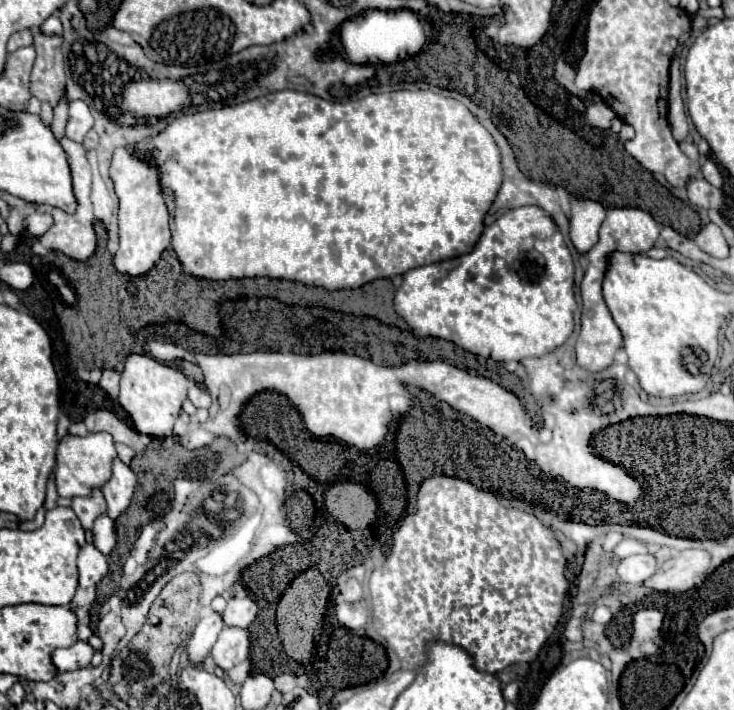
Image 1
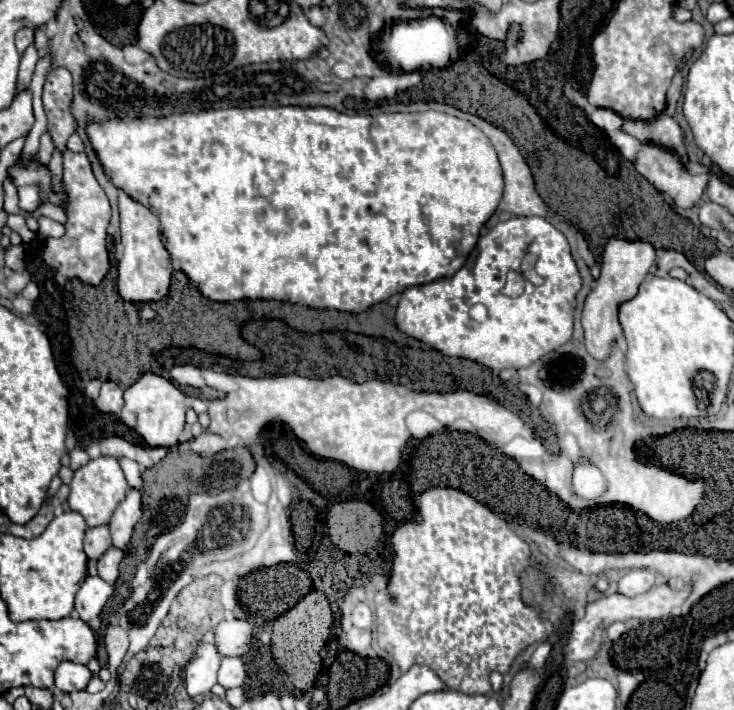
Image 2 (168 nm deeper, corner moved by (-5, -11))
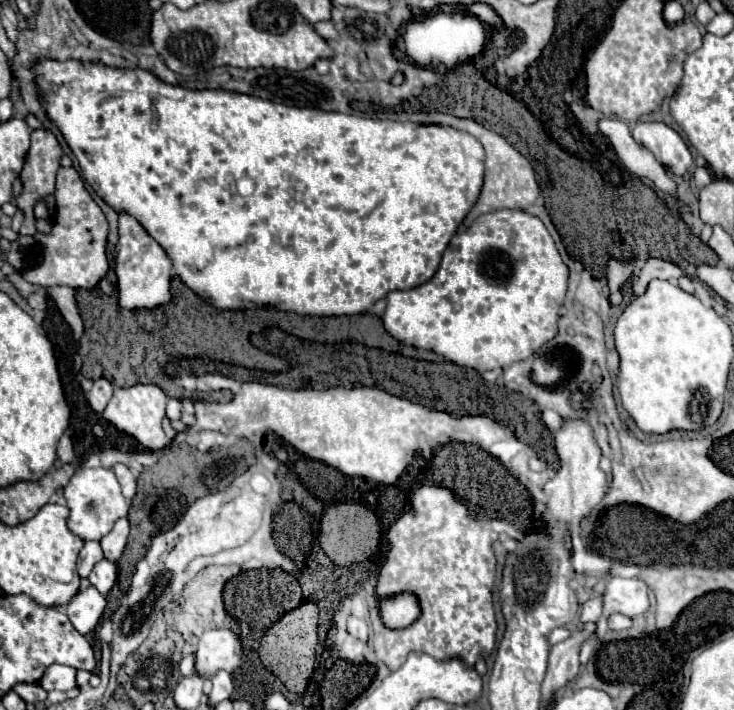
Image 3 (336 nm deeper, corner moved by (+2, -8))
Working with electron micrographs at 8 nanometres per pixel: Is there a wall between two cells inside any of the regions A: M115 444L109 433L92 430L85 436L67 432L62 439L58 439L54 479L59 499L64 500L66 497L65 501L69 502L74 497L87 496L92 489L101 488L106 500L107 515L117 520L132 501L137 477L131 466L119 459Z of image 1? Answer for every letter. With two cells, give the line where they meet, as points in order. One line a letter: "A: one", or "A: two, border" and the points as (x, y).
A: two, border (116, 455), (111, 461), (110, 476), (101, 488)

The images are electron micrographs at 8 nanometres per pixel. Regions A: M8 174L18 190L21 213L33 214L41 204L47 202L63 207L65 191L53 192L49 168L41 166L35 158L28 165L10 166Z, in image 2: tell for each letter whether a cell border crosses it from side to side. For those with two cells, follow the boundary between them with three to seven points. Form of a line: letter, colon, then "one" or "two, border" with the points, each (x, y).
A: one

